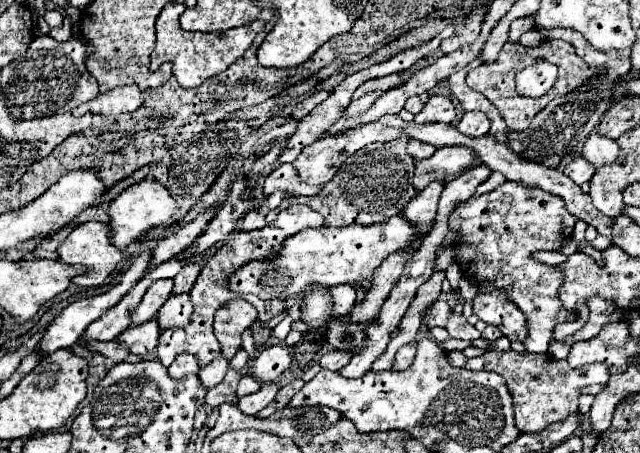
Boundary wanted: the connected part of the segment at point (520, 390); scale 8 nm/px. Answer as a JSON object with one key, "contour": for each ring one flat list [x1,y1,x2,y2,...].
{"contour":[[489,351,481,357,473,357,465,365,469,371,495,371,505,377,515,409,515,425,521,433,541,433,551,423,563,421,565,417,579,413,577,399,581,389,593,383,603,383,609,379,607,367,601,363,585,365,579,369,571,369,565,359,547,357,543,353,515,353,515,351]]}

